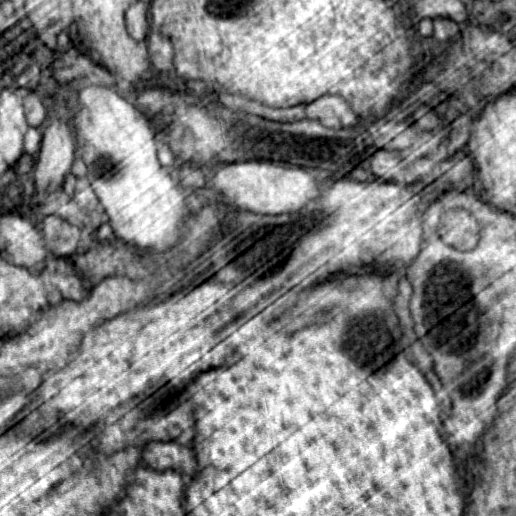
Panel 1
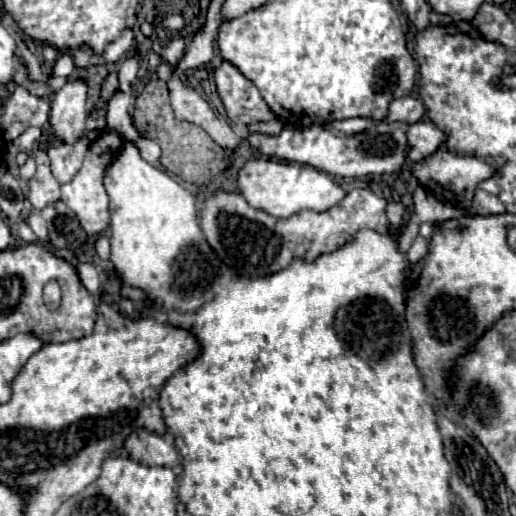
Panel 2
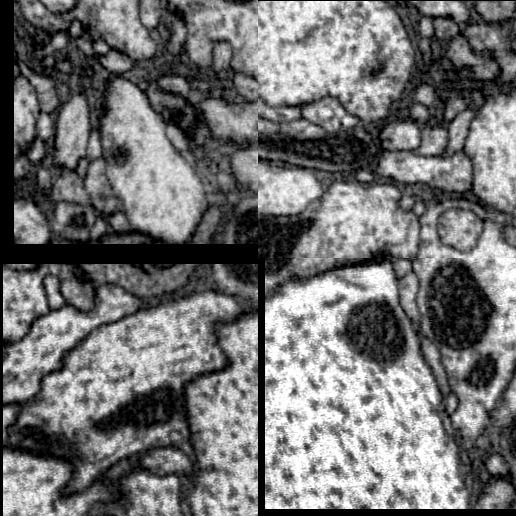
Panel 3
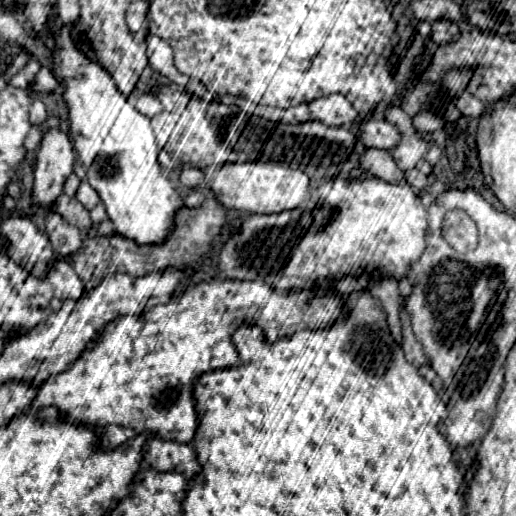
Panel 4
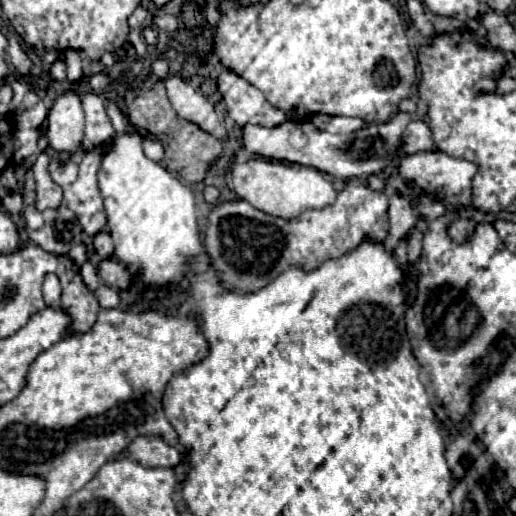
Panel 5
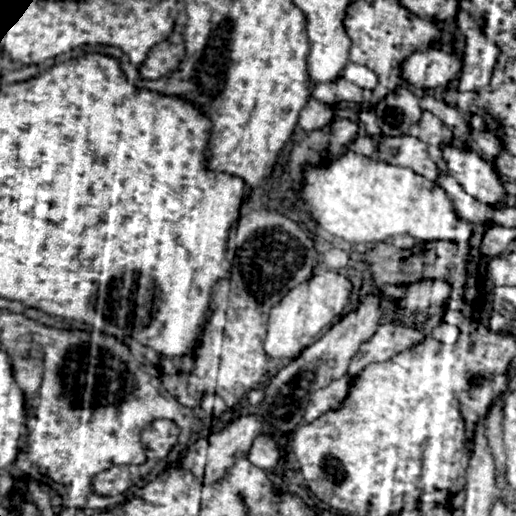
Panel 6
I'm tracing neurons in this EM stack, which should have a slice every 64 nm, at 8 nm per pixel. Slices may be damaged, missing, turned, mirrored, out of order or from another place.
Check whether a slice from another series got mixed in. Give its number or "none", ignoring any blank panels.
none

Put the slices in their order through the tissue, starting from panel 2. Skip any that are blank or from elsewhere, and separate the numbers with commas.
2, 5, 6, 3, 1, 4

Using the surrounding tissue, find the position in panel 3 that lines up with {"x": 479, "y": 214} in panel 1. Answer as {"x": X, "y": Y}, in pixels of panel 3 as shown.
{"x": 478, "y": 214}

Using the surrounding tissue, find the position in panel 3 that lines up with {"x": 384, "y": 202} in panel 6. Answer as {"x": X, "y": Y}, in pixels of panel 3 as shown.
{"x": 152, "y": 176}

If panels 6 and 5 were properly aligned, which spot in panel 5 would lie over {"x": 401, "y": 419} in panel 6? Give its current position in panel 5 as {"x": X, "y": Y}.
{"x": 301, "y": 47}

